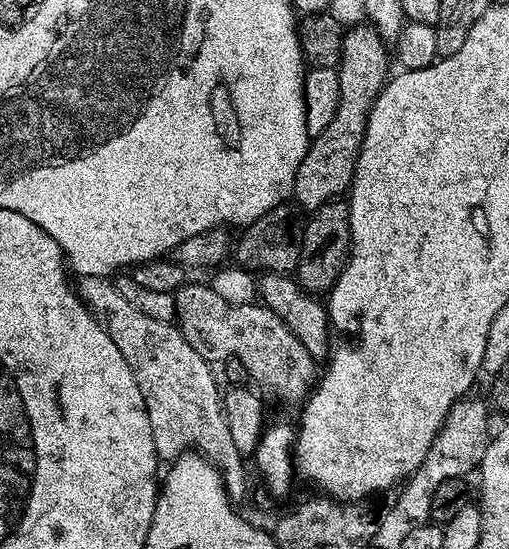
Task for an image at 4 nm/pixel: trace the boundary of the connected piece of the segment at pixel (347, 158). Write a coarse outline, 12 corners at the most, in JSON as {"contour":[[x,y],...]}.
{"contour":[[371,25],[345,30],[339,108],[312,135],[292,197],[312,212],[352,187],[391,74]]}

